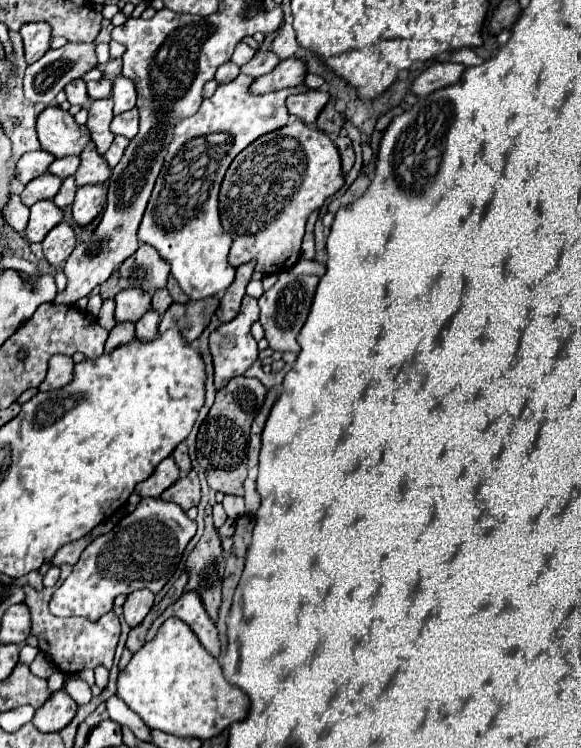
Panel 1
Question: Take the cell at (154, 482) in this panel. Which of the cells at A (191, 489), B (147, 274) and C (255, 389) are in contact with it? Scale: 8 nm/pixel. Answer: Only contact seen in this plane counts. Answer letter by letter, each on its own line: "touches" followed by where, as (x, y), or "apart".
A: touches (169, 486)
B: apart
C: apart

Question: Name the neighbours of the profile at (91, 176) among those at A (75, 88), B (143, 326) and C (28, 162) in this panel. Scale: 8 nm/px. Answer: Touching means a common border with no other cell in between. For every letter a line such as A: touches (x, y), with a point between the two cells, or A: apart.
A: apart
B: apart
C: apart

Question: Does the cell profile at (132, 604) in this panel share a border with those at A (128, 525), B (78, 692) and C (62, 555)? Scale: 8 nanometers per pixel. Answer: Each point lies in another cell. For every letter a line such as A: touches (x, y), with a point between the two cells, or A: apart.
A: touches (140, 589)
B: apart
C: apart

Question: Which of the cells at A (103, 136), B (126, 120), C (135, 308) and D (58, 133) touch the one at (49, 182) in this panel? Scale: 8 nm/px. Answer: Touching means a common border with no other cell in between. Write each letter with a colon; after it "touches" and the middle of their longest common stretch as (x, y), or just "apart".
A: apart
B: apart
C: apart
D: apart

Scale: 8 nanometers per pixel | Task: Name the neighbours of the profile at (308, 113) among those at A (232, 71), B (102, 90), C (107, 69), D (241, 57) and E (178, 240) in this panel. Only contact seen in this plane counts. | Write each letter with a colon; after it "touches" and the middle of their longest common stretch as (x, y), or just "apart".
A: apart
B: apart
C: apart
D: apart
E: touches (290, 95)

